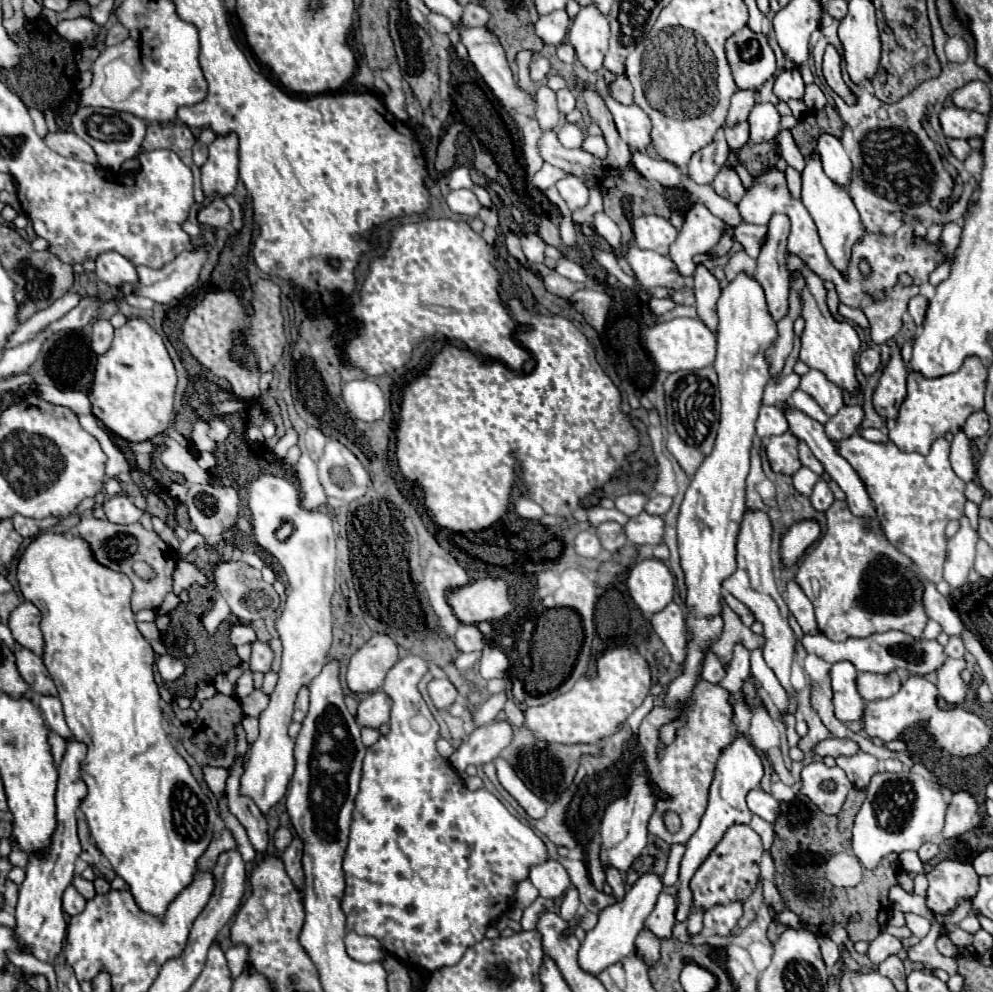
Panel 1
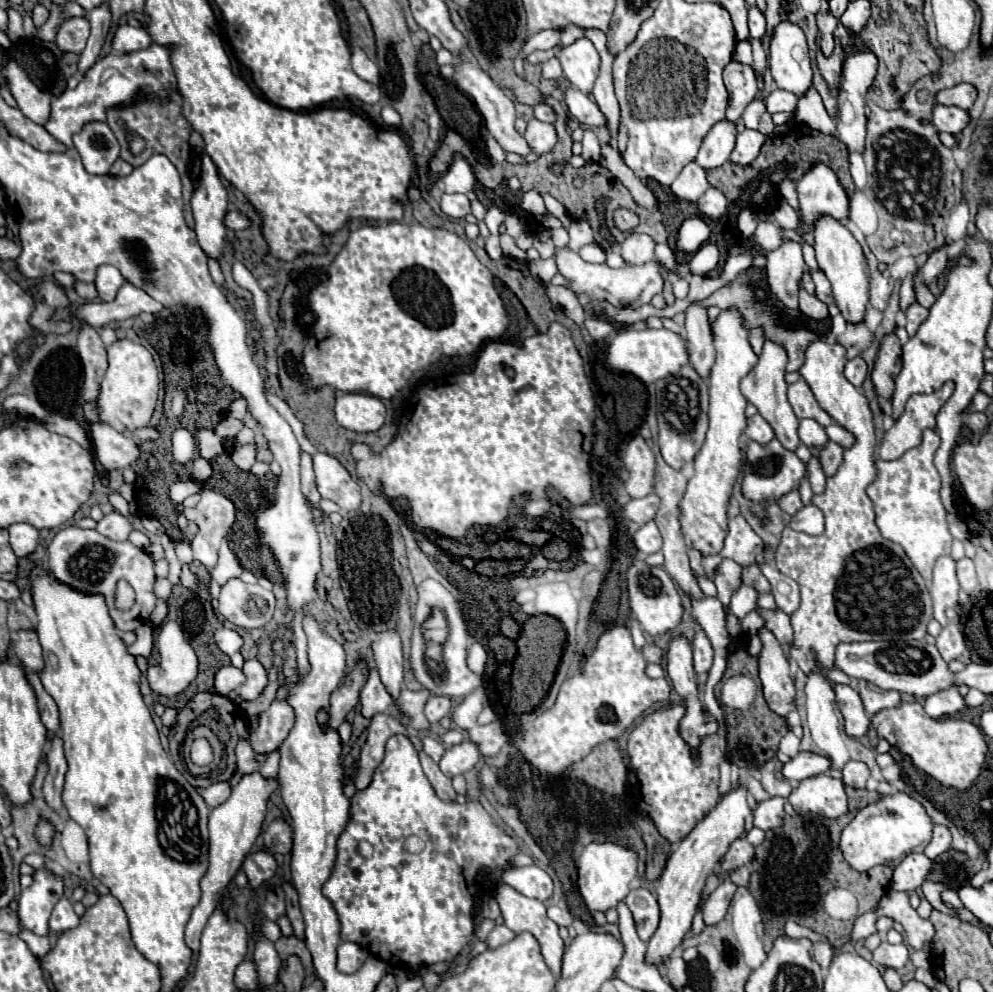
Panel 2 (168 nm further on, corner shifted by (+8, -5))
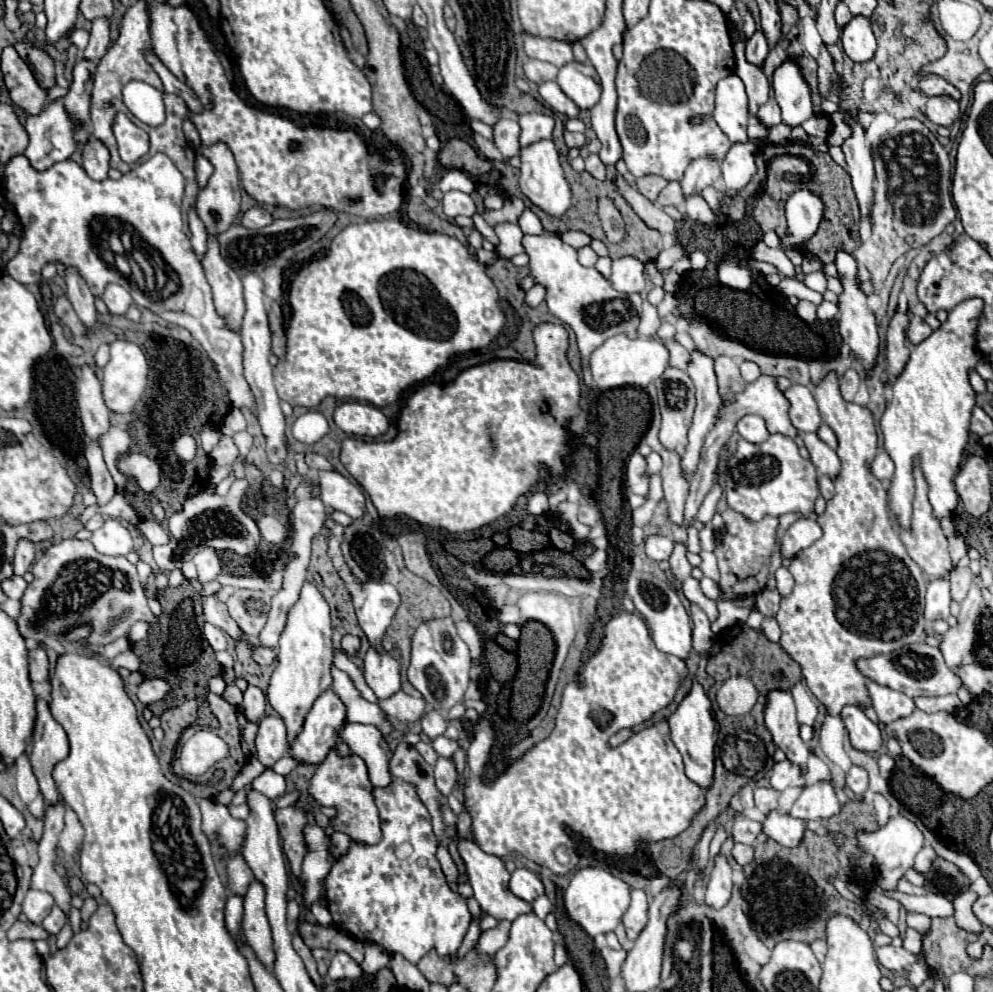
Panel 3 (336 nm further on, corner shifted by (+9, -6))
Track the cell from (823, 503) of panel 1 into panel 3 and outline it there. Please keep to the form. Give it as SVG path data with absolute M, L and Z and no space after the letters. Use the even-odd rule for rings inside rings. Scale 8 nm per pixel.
M798 519L782 539L782 555L792 559L798 551L818 541L818 537L822 537L822 529L816 519Z

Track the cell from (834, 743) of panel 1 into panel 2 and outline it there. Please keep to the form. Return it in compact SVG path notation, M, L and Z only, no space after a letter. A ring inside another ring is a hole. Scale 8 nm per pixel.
M799 752L795 758L791 758L785 766L783 766L783 776L787 780L803 780L809 776L817 776L823 774L831 768L831 760L827 760L827 756L821 754L813 754L813 752Z

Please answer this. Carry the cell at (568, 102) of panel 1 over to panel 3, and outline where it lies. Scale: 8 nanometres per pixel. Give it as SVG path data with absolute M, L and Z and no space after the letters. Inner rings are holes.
M526 113L518 117L520 125L520 147L532 145L540 139L550 139L554 129L554 119L550 115L542 113Z

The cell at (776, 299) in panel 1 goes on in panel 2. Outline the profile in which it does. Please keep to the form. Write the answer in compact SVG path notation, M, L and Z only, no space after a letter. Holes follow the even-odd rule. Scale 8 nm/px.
M751 328L751 334L749 334L749 342L755 350L755 354L761 352L763 348L763 342L765 342L765 336L763 336L763 328Z

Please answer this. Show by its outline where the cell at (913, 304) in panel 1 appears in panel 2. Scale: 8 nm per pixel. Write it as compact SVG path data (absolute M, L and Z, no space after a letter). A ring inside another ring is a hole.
M913 302L913 304L907 308L905 316L907 316L907 334L909 334L909 336L915 336L917 328L921 326L921 322L929 316L929 310L923 308L919 302Z

